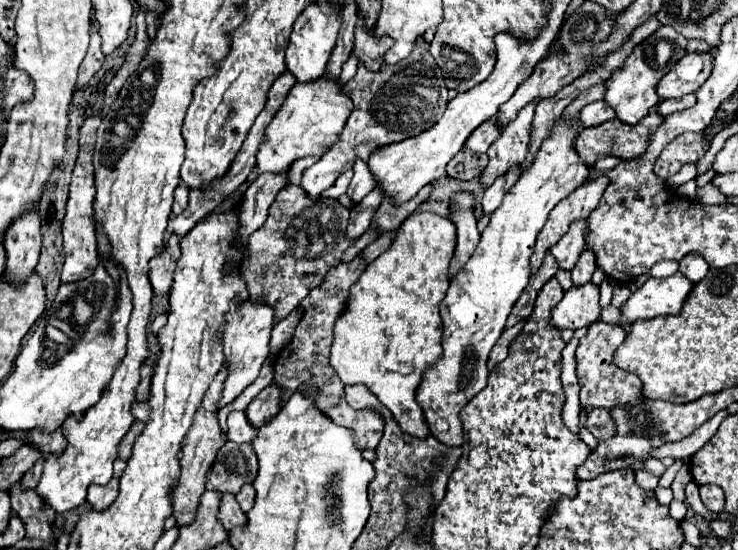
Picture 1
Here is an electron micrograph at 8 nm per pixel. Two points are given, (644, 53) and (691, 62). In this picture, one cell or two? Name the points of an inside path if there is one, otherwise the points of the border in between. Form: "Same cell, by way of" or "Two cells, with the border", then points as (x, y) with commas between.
Two cells, with the border (660, 101), (660, 96), (657, 96), (656, 89), (660, 84), (661, 78), (664, 78), (664, 75), (668, 74), (670, 69), (687, 52)

